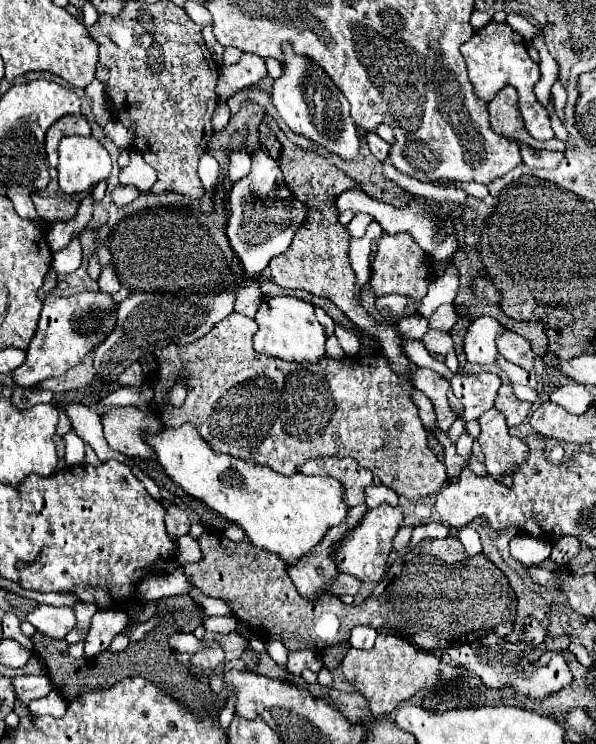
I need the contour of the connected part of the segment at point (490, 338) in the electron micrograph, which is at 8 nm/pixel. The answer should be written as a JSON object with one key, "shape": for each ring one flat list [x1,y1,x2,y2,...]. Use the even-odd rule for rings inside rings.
{"shape":[[478,317,466,333,466,357,470,363,492,363,496,361,498,349,496,339,504,333,504,327,492,317]]}

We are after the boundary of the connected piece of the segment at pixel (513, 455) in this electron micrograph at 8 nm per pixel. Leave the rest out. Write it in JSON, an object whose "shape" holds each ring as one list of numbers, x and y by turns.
{"shape":[[490,409,478,417,480,437,478,443,486,457,484,465,490,477,502,481,506,487,512,483,512,473,516,467,524,465,528,459,528,445,520,439,508,435,508,425,498,409]]}

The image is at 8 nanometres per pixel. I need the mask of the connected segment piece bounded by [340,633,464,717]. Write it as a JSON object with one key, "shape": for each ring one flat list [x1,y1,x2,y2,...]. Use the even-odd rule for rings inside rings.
{"shape":[[380,633,376,639,376,645,370,651,364,649,350,649,348,655,342,661,342,673,344,679,354,685,358,693,362,693,368,701,368,715,388,715,396,709,398,703,410,699,420,689,428,689,428,685,448,685,452,677,460,677,464,667,444,661,442,657,418,649,410,641,392,635,392,633]]}

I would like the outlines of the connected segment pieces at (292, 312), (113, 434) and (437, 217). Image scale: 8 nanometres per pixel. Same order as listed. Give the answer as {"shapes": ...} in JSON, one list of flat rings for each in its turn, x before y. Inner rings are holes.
{"shapes":[[[284,295,264,297,256,313,256,323,258,323,258,331,254,335,254,349,258,353,288,361,310,361,310,363,316,363,326,355,324,353,326,335,322,331,322,325,316,321,314,307,306,301]],[[116,407,102,413,102,425,104,437,114,451,120,451,130,459,138,457,144,461,156,461,156,453,152,453,152,449,148,449,148,443,144,441,144,429,148,429,148,433,152,433,152,429,160,429,160,419,154,413,150,413,148,409,142,411,138,407]],[[352,189,352,191,346,191,342,193,336,203,340,213,344,211,354,211,354,213,368,213,372,215,386,233,390,235,396,235,396,233,410,233,412,239,424,249,428,251,428,255,432,255,436,261,448,261,454,257,456,249,458,249,458,235,456,235,456,225,454,225,454,217,448,213,448,211,442,211,444,205,438,203,438,201,432,201,432,199,418,199,418,201,412,201,412,203,406,203,402,207,394,207,394,205,388,205,384,201,378,201,370,195,366,195,364,191,360,189],[436,235,442,235,444,239,440,243,436,243]]]}

